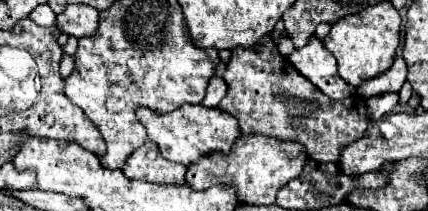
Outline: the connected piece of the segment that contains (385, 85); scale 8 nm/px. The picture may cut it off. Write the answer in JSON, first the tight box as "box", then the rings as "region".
{"box":[356,58,406,98],"region":[[[396,58],[390,70],[386,70],[384,74],[364,82],[360,88],[356,88],[356,92],[362,98],[378,96],[384,92],[400,92],[404,82],[406,82],[406,62],[404,62],[404,58]]]}

